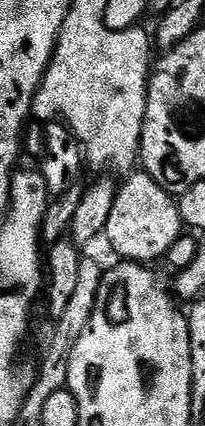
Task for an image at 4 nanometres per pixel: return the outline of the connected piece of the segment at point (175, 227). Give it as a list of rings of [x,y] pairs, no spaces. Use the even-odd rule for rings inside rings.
[[[141,169],[127,174],[123,179],[115,193],[115,204],[112,205],[112,214],[108,216],[104,239],[110,242],[119,260],[150,265],[153,259],[161,260],[166,256],[168,249],[172,249],[174,242],[184,234],[178,204],[171,192],[165,191]]]

